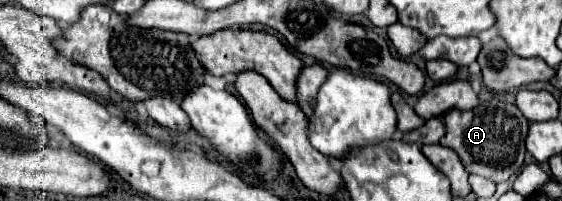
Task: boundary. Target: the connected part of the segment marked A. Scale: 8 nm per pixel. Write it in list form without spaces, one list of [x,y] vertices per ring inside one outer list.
[[[493,96],[491,100],[479,102],[479,106],[473,110],[451,110],[443,116],[443,120],[447,134],[443,136],[441,144],[457,152],[467,172],[479,174],[493,182],[505,182],[523,168],[529,122],[525,116],[521,116],[515,104]]]

